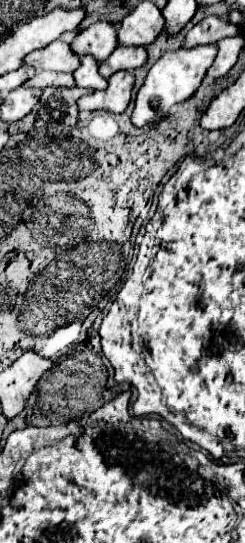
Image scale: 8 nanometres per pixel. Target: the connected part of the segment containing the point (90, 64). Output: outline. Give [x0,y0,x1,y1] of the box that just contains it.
[73,55,107,89]

